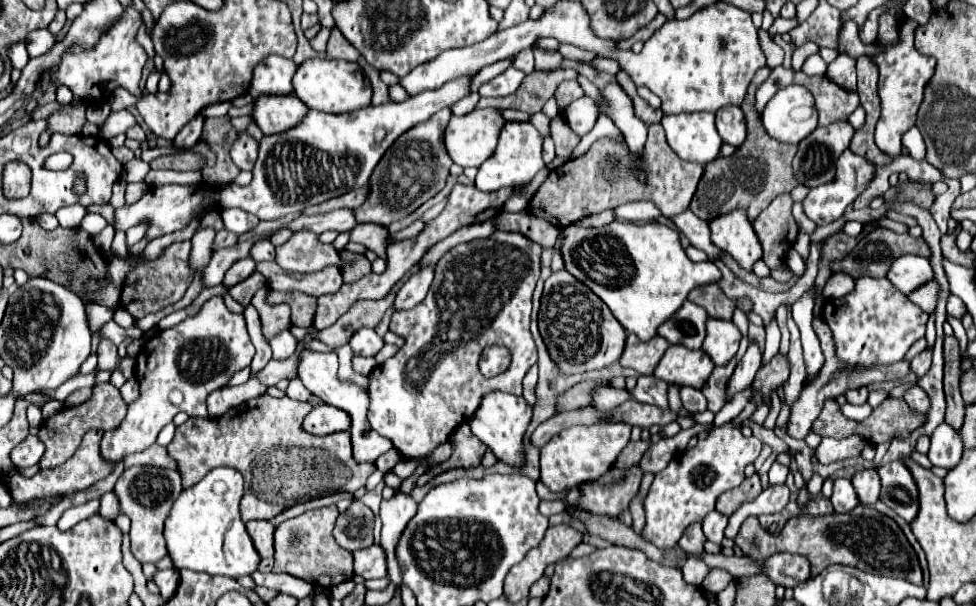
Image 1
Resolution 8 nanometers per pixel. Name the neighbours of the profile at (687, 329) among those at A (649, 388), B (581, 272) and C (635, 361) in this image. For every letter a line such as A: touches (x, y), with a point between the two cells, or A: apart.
A: apart
B: touches (670, 316)
C: touches (664, 338)

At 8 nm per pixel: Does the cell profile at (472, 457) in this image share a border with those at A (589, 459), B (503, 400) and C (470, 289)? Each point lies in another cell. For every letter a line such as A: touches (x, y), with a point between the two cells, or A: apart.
A: apart
B: touches (476, 435)
C: touches (456, 429)

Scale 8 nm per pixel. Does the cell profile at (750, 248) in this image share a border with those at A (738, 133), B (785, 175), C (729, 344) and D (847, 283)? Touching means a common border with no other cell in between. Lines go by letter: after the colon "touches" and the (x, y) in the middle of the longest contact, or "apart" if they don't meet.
A: apart
B: touches (732, 211)
C: apart
D: apart

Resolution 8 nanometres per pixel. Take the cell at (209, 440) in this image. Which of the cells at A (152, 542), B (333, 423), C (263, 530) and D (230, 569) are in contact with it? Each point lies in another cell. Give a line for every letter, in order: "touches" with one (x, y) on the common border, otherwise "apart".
A: touches (180, 478)
B: touches (317, 435)
C: touches (258, 519)
D: touches (243, 486)

